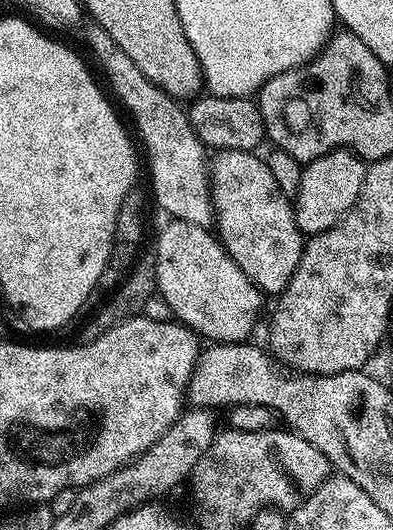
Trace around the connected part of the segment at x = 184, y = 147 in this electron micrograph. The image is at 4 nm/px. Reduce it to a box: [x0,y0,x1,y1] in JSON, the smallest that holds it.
[87,28,215,226]

